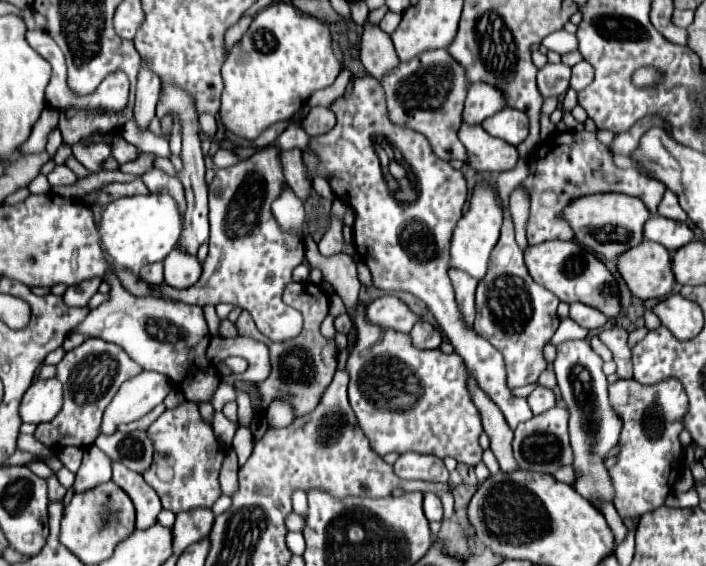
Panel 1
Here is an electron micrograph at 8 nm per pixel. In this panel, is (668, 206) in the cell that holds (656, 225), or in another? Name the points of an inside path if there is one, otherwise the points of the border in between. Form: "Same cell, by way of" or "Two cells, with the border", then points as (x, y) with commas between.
Two cells, with the border (658, 215), (664, 216), (665, 218), (670, 218), (671, 220), (686, 222)

